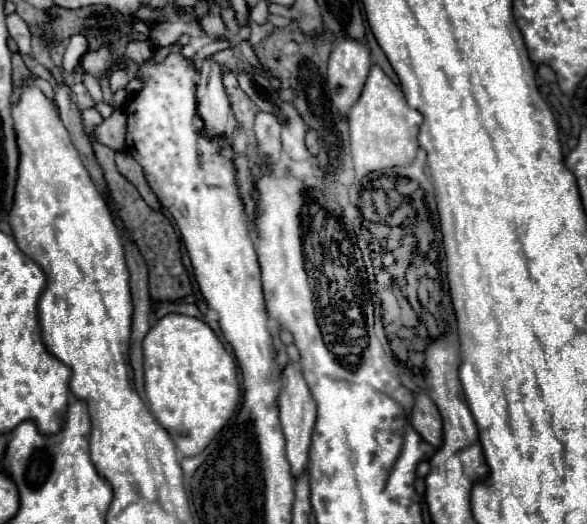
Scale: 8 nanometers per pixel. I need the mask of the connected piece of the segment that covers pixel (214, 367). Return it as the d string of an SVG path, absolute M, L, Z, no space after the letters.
M168 314L160 318L156 326L152 326L150 332L146 334L142 348L144 348L144 388L154 418L168 430L170 438L184 456L200 454L224 428L224 424L236 412L236 406L240 402L240 386L234 358L226 352L224 344L218 340L218 336L204 320L184 314Z

